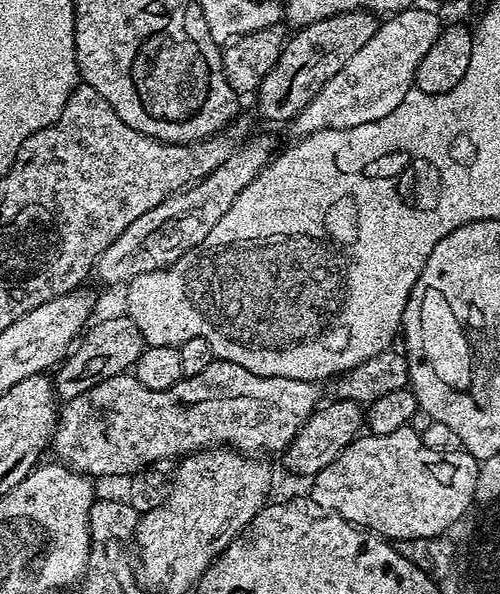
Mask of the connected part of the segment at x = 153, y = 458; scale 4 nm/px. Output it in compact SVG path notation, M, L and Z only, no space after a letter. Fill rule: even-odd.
M217 358L200 374L177 380L168 390L148 390L133 374L113 376L65 401L58 413L52 437L52 452L59 461L83 476L123 476L129 478L142 469L157 465L157 460L181 458L204 448L229 446L243 454L285 453L287 446L319 407L319 385L312 380L293 380L259 376L236 362Z

